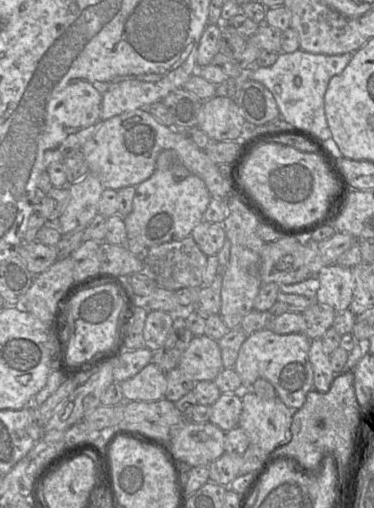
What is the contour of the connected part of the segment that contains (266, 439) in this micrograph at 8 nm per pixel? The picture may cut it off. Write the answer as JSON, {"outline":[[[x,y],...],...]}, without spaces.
{"outline":[[[250,389],[241,391],[242,412],[238,426],[241,427],[249,437],[251,444],[257,445],[268,455],[264,461],[271,459],[271,453],[279,446],[290,442],[292,438],[291,424],[294,411],[288,408],[278,397],[263,399]]]}

